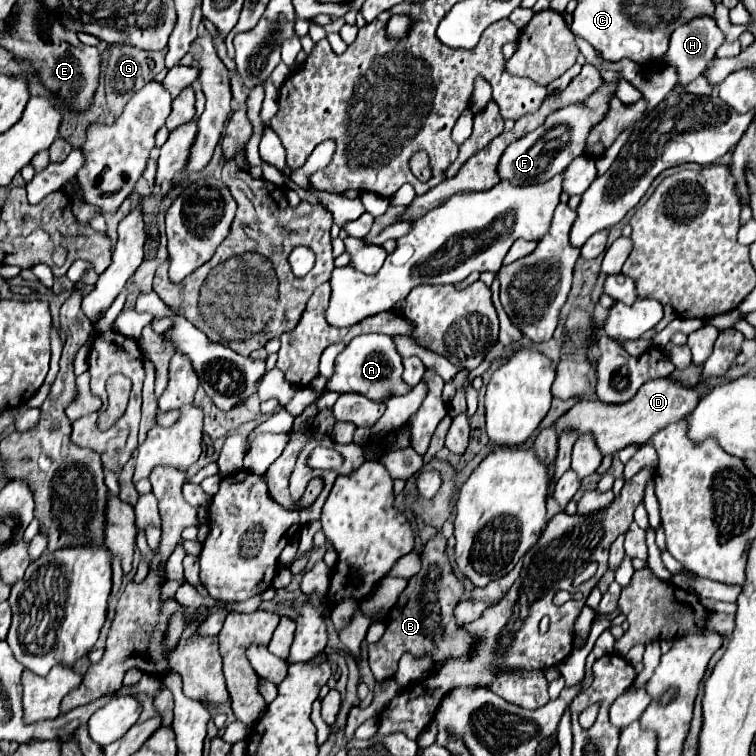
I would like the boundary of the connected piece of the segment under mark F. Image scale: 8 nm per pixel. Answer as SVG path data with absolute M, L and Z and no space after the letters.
M604 82L604 86L600 90L596 90L588 100L584 100L580 104L570 104L566 108L552 112L540 128L522 136L520 140L516 140L514 144L510 144L504 150L500 164L498 164L500 178L522 186L522 184L540 184L540 182L546 182L548 178L564 172L564 168L568 168L568 164L584 152L588 132L598 122L602 122L602 118L608 112L612 96L616 96L616 86L610 82Z

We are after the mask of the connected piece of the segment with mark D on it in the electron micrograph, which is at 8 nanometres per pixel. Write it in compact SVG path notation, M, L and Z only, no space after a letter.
M670 376L668 378L656 378L656 380L650 380L646 382L638 394L626 402L626 404L618 404L618 406L610 406L610 404L604 404L604 402L598 402L598 400L586 400L582 398L572 410L568 410L554 426L560 430L578 430L578 434L586 434L586 432L592 432L594 438L596 438L596 444L600 448L600 452L606 456L606 454L614 454L630 444L648 444L648 440L658 432L662 430L664 426L668 426L670 422L676 422L676 420L684 420L688 414L692 414L692 410L696 408L698 400L702 398L702 394L706 392L708 388L692 388L692 386L686 386L678 380L672 380Z

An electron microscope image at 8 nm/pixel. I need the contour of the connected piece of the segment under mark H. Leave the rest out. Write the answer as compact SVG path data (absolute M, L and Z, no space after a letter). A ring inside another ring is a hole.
M702 16L688 20L672 32L670 48L666 52L668 62L676 66L680 84L688 84L698 78L710 60L714 60L716 50L724 42L722 30L716 26L712 16Z

